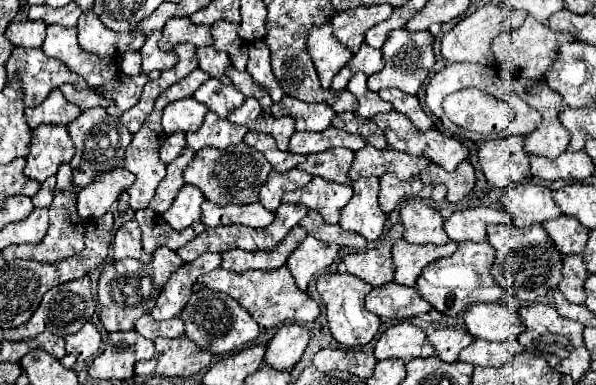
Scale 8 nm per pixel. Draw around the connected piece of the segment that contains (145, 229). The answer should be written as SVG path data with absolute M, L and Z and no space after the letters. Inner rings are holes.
M150 208L146 210L138 210L134 220L140 224L140 232L142 232L142 246L144 252L154 254L158 248L166 246L170 250L178 250L180 246L188 244L190 240L194 240L200 232L206 230L206 226L202 222L194 222L192 226L188 226L186 230L178 232L172 226L166 224L166 220L160 214L150 212Z

